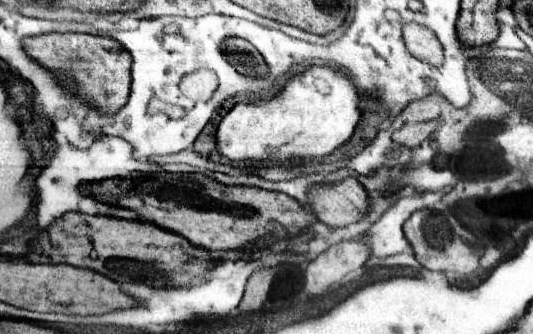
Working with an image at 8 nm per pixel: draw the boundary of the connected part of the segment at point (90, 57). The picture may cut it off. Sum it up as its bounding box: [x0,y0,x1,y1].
[24,33,130,113]

